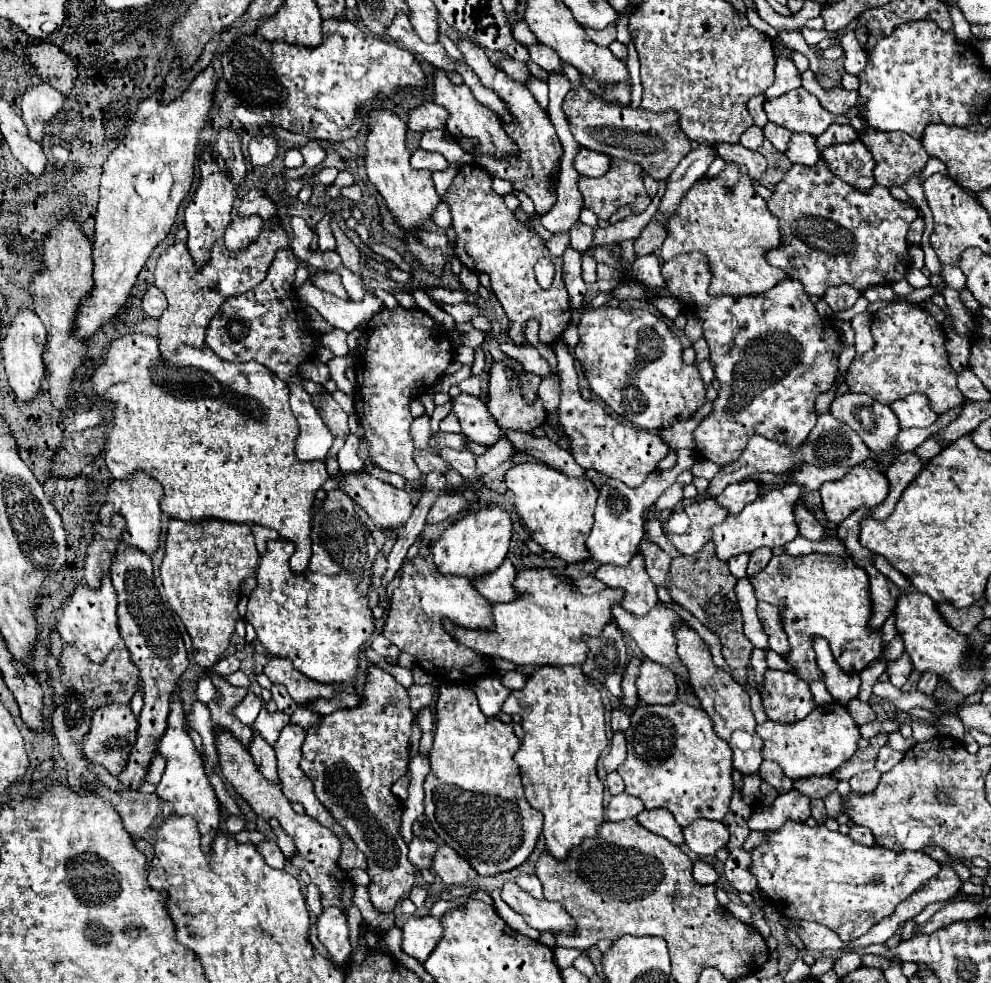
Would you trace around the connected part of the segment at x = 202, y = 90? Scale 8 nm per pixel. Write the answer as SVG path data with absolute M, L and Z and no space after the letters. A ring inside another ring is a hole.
M208 67L194 77L190 87L178 99L170 103L162 101L162 89L154 91L142 101L142 115L134 117L128 137L108 155L104 163L102 183L100 183L100 201L98 201L96 233L94 233L94 249L92 249L94 289L90 297L82 303L82 311L78 319L78 323L84 327L80 333L82 337L94 335L102 323L106 323L112 315L116 315L116 311L126 303L130 289L136 283L136 277L140 269L146 265L150 253L156 249L158 243L166 239L168 231L172 229L178 207L190 193L190 187L194 181L196 147L198 147L202 129L210 121L216 83L218 83L216 73L212 67Z

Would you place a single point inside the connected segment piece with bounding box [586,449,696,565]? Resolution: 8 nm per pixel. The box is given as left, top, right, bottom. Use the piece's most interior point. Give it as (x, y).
(617, 532)

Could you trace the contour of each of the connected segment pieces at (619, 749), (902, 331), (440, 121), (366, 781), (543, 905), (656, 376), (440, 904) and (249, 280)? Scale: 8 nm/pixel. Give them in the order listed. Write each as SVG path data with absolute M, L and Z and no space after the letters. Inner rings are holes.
M614 731L608 759L604 759L606 771L608 771L608 773L610 773L610 771L616 771L616 767L624 761L624 755L626 755L626 739L624 739L624 733L622 733L622 731Z
M886 305L872 315L874 347L864 355L856 355L846 385L852 393L866 393L872 399L890 405L910 393L922 393L928 397L934 413L944 413L958 405L964 395L956 387L956 371L950 367L946 353L944 327L922 307L912 305Z
M428 101L416 107L414 111L410 111L408 127L412 131L422 131L422 133L432 131L432 129L444 129L446 119L448 119L448 111L444 111L444 107L436 105L434 101Z
M370 667L368 681L364 685L362 703L354 709L344 709L344 711L326 715L320 727L308 729L306 741L302 745L302 761L300 761L302 771L314 783L314 793L318 801L348 831L356 847L366 855L368 875L370 875L370 887L368 887L370 899L374 907L380 911L392 911L394 905L402 899L402 895L412 889L414 879L416 879L416 871L412 863L408 861L408 843L400 835L404 803L392 793L394 781L406 775L406 769L410 763L410 731L412 731L414 713L408 707L406 689L400 683L388 681L388 679L392 677L386 675L382 669Z
M508 881L502 887L502 899L524 917L524 921L534 927L540 933L552 933L552 935L574 935L576 933L576 923L568 915L568 911L554 901L546 899L534 899L526 891L520 891L514 881Z
M586 303L582 307L582 319L578 325L580 341L574 349L576 359L582 365L582 371L590 383L590 389L618 415L640 429L664 429L674 421L688 419L696 409L706 403L706 387L700 379L696 365L684 365L682 361L682 345L678 337L668 329L666 321L658 315L638 309L638 311L622 311L618 307L600 307L596 311L588 311Z
M439 900L433 904L429 915L440 918L447 911L459 908L461 906L462 904L459 902L448 902L444 900Z
M276 227L274 233L260 235L260 239L256 243L252 243L246 251L242 251L238 255L228 253L224 249L224 243L220 241L214 247L214 253L210 255L210 263L208 263L208 267L204 267L204 271L196 271L184 241L178 241L172 247L168 247L160 255L158 265L156 265L156 273L154 273L156 287L168 299L168 309L158 319L158 340L161 357L172 359L178 353L180 345L204 349L204 345L206 345L204 337L206 337L208 323L220 311L224 299L242 294L260 284L266 277L266 271L268 271L268 267L274 259L276 249L288 247L288 243L290 243L290 239L288 239L286 231L282 231L282 227Z

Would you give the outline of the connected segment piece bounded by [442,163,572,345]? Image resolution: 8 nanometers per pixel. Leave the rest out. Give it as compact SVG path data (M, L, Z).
M466 163L456 173L450 189L442 195L442 203L450 207L452 223L456 231L454 255L478 273L488 273L492 279L492 291L502 303L510 319L510 339L516 345L524 345L524 327L528 319L540 321L540 341L554 343L556 335L562 335L570 323L570 301L562 283L562 257L554 259L554 285L542 289L534 277L534 265L540 257L550 259L550 251L540 243L530 229L518 221L518 217L506 207L504 197L492 189L492 177L476 163Z

